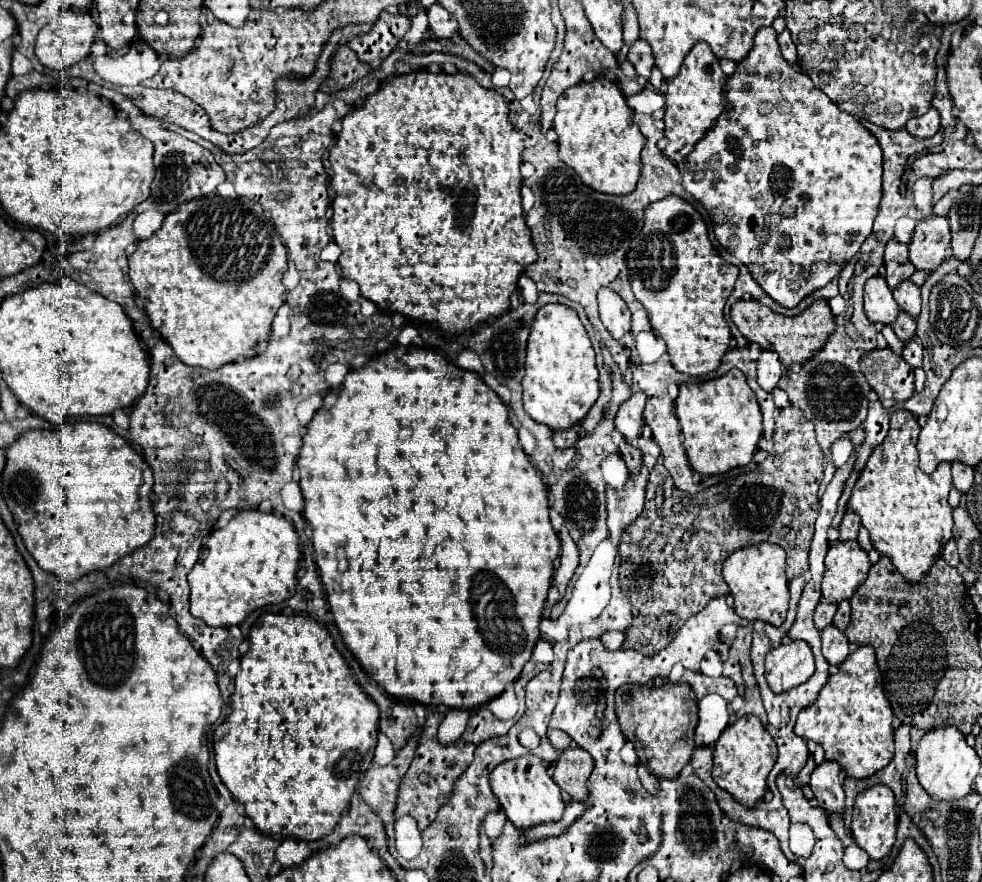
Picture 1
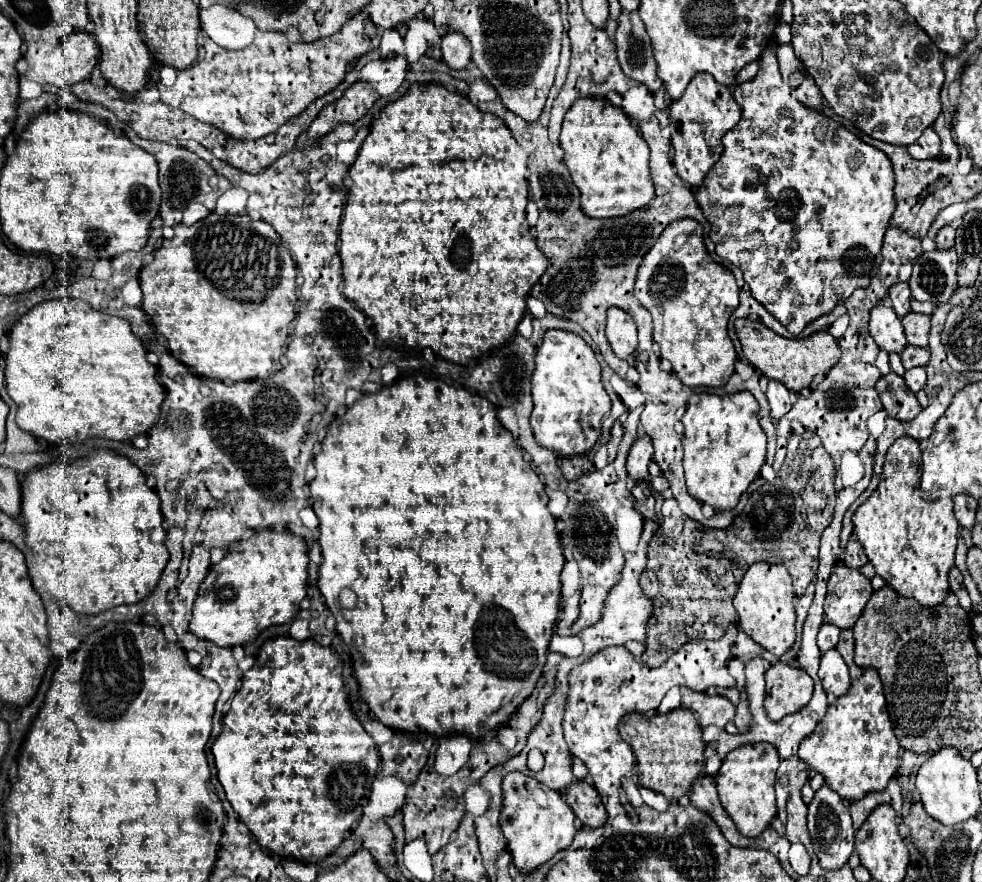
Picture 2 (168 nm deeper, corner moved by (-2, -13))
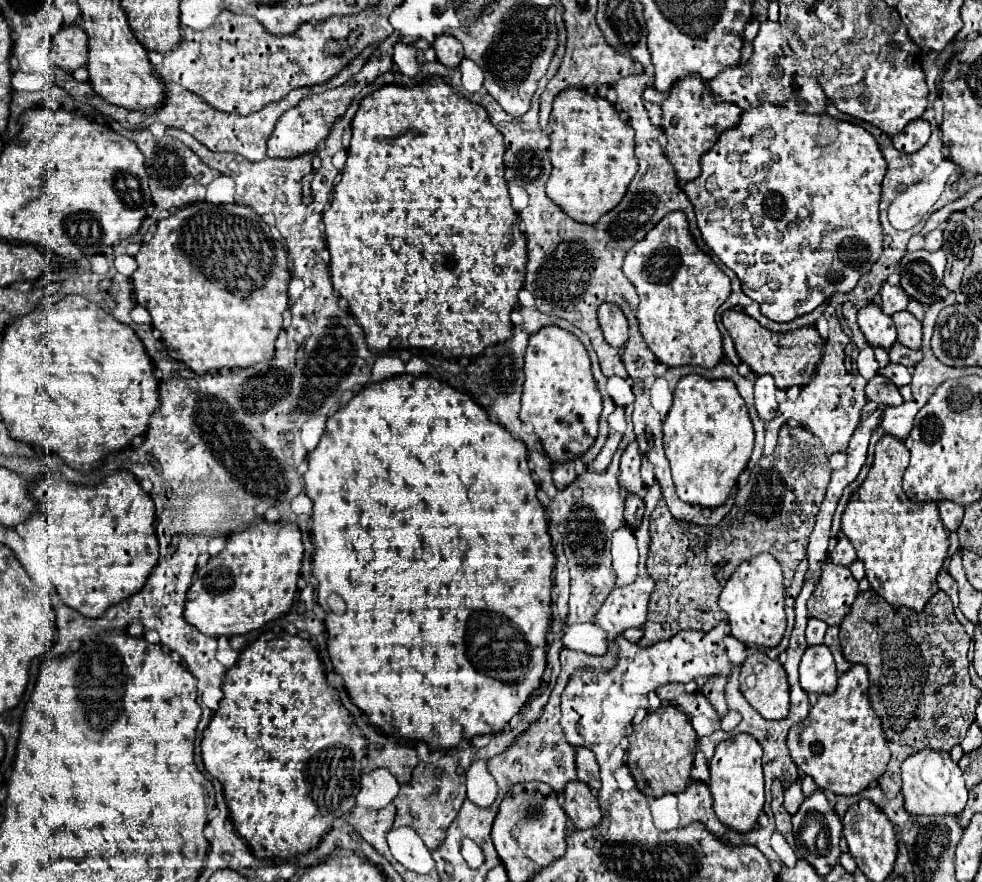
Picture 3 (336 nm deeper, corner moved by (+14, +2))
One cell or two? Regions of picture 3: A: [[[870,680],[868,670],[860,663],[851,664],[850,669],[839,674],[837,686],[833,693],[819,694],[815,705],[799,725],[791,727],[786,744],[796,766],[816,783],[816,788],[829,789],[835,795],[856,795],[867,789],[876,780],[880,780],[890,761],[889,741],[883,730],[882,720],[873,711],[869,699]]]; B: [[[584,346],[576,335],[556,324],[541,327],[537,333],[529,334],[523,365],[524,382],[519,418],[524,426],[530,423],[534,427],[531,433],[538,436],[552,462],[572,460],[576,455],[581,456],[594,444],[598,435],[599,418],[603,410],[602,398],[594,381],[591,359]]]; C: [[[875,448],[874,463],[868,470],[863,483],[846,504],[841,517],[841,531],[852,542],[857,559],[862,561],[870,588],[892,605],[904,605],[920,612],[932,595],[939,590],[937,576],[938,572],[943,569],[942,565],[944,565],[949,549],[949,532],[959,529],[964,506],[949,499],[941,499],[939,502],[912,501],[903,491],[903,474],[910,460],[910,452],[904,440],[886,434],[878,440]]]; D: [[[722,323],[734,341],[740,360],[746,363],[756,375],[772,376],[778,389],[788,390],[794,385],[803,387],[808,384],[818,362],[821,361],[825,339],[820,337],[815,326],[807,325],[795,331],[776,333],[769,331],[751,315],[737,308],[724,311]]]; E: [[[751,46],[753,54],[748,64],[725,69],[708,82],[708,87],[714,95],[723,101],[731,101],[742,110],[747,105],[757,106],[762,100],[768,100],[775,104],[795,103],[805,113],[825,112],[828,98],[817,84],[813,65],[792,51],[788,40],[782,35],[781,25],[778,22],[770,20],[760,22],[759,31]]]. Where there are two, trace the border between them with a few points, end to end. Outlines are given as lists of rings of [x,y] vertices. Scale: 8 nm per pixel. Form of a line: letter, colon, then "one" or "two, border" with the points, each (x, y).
A: one
B: one
C: two, border (937, 502), (941, 522), (949, 531)
D: one
E: one

